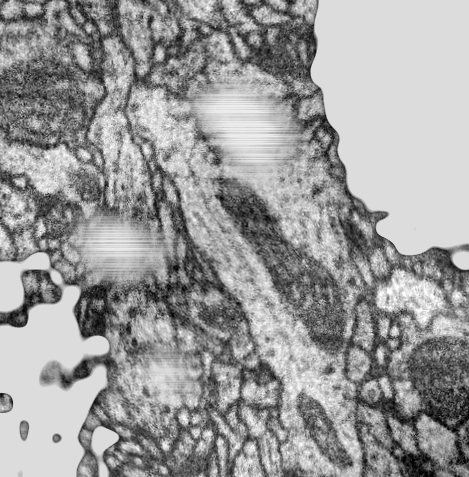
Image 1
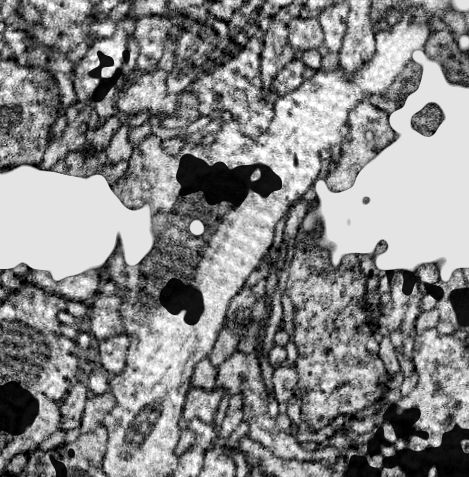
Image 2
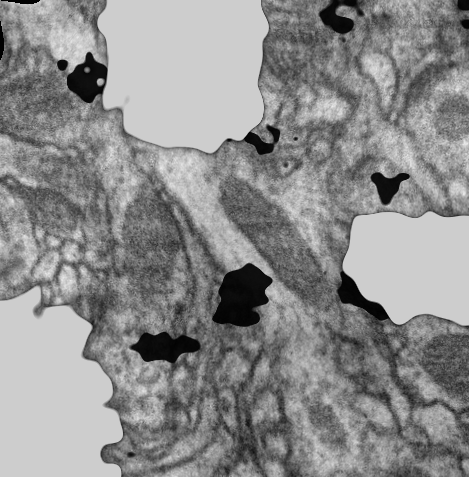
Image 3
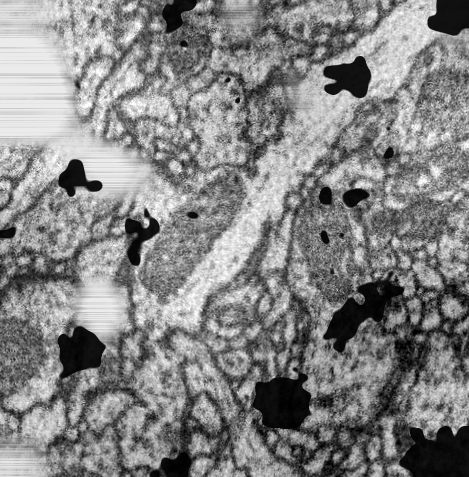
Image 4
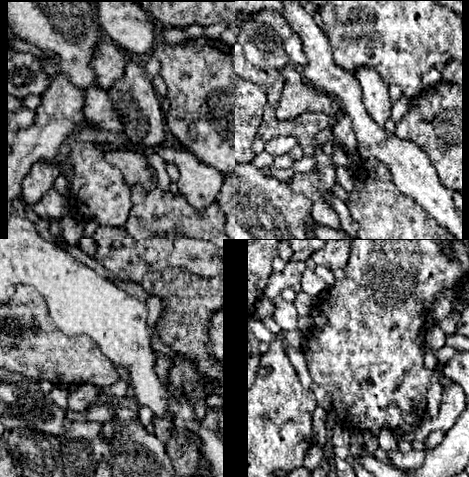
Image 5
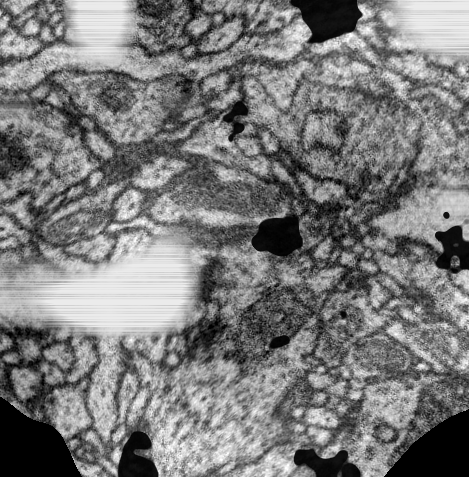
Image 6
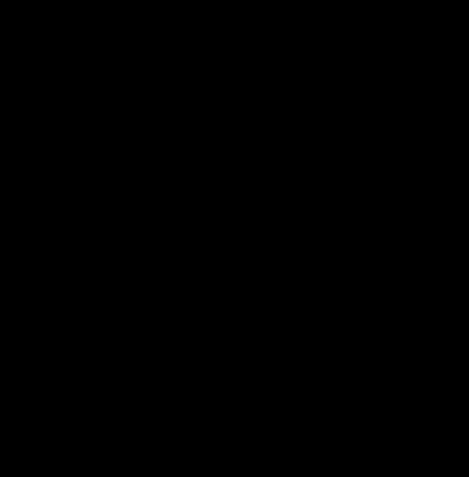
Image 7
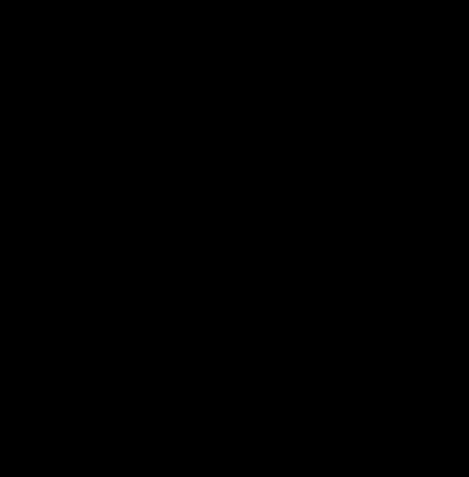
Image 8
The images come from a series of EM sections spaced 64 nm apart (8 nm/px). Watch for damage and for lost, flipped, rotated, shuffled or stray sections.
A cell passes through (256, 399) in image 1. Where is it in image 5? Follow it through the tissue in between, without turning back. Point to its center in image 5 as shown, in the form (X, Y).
(43, 177)

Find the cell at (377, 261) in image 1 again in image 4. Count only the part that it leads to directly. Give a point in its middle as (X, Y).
(100, 229)

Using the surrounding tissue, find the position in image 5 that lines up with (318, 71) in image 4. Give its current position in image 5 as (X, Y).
(134, 304)

